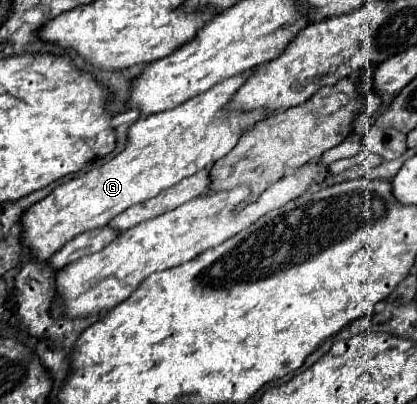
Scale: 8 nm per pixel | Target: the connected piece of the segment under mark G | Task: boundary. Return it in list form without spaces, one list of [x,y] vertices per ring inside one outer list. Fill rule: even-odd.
[[[251,70],[231,76],[211,90],[179,104],[177,108],[137,120],[129,128],[129,142],[121,154],[103,166],[57,186],[53,194],[33,204],[23,214],[21,234],[23,244],[29,246],[33,258],[51,258],[71,238],[87,230],[107,226],[109,220],[113,220],[129,206],[157,196],[161,190],[199,170],[211,168],[219,158],[223,158],[237,144],[241,134],[249,132],[257,122],[271,114],[267,110],[227,110],[233,94],[243,86],[249,74]]]

